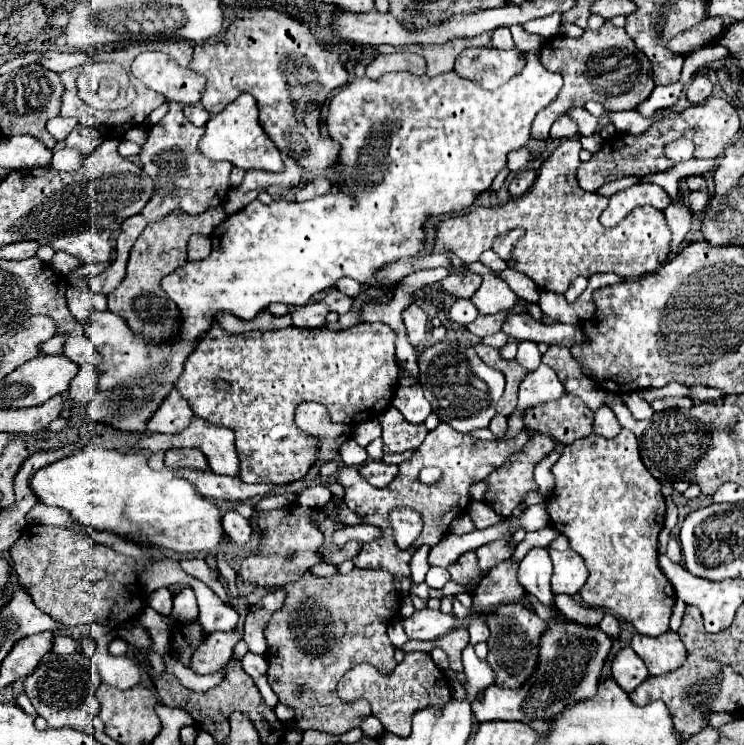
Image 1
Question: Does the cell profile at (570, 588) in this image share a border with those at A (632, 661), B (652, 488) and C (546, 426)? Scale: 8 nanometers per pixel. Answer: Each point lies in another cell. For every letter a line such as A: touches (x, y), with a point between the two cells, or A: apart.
A: apart
B: touches (585, 567)
C: apart

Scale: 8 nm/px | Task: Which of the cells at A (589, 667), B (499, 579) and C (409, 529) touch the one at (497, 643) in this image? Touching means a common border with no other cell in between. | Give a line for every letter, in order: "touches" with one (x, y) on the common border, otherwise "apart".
A: touches (534, 669)
B: touches (504, 603)
C: apart

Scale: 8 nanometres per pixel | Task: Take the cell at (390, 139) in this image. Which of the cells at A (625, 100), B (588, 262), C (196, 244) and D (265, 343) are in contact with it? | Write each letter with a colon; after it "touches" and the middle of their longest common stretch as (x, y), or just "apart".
A: touches (555, 96)
B: touches (463, 212)
C: touches (209, 252)
D: touches (191, 353)

